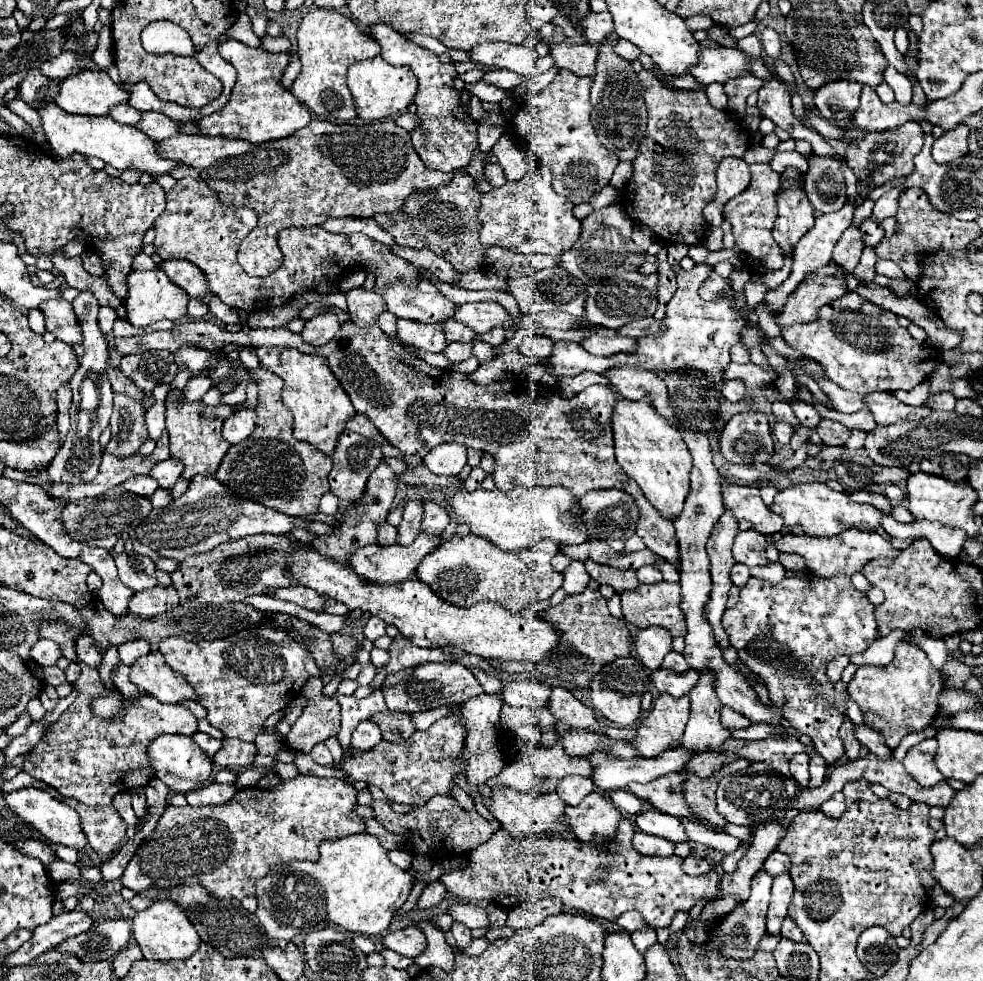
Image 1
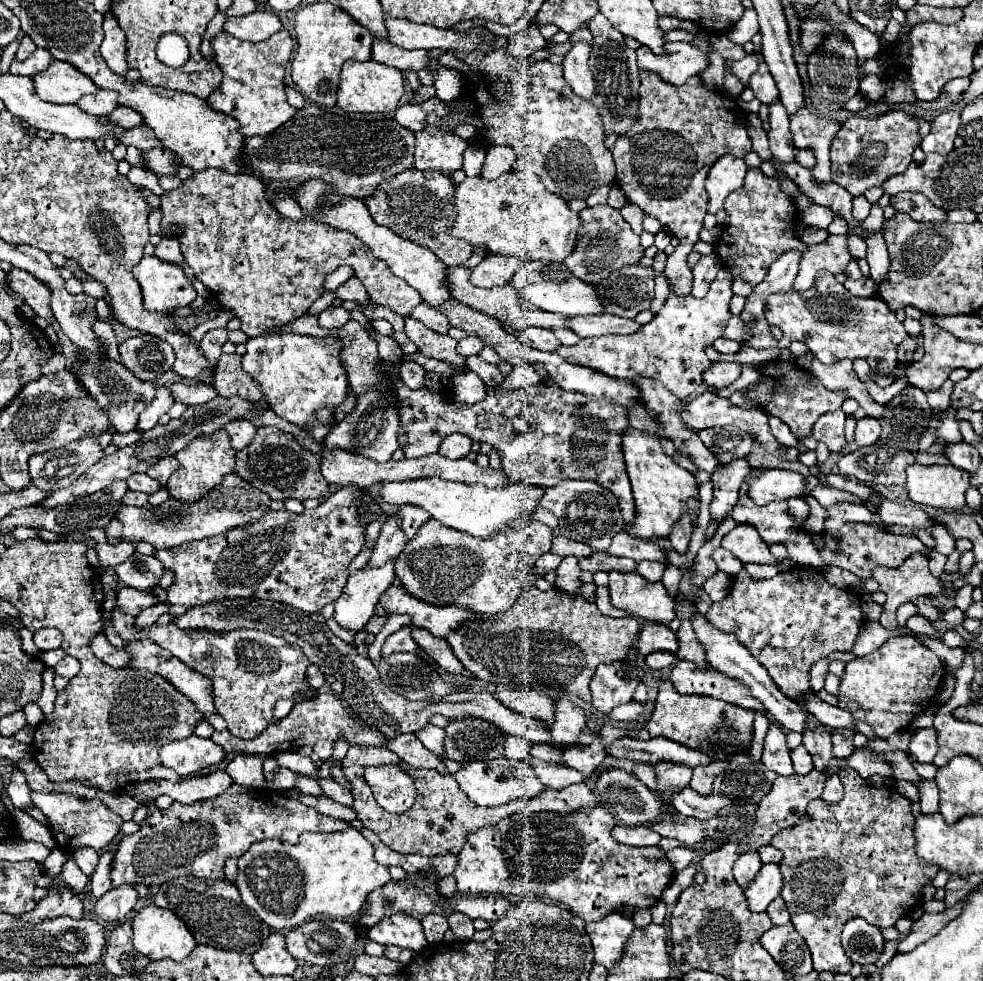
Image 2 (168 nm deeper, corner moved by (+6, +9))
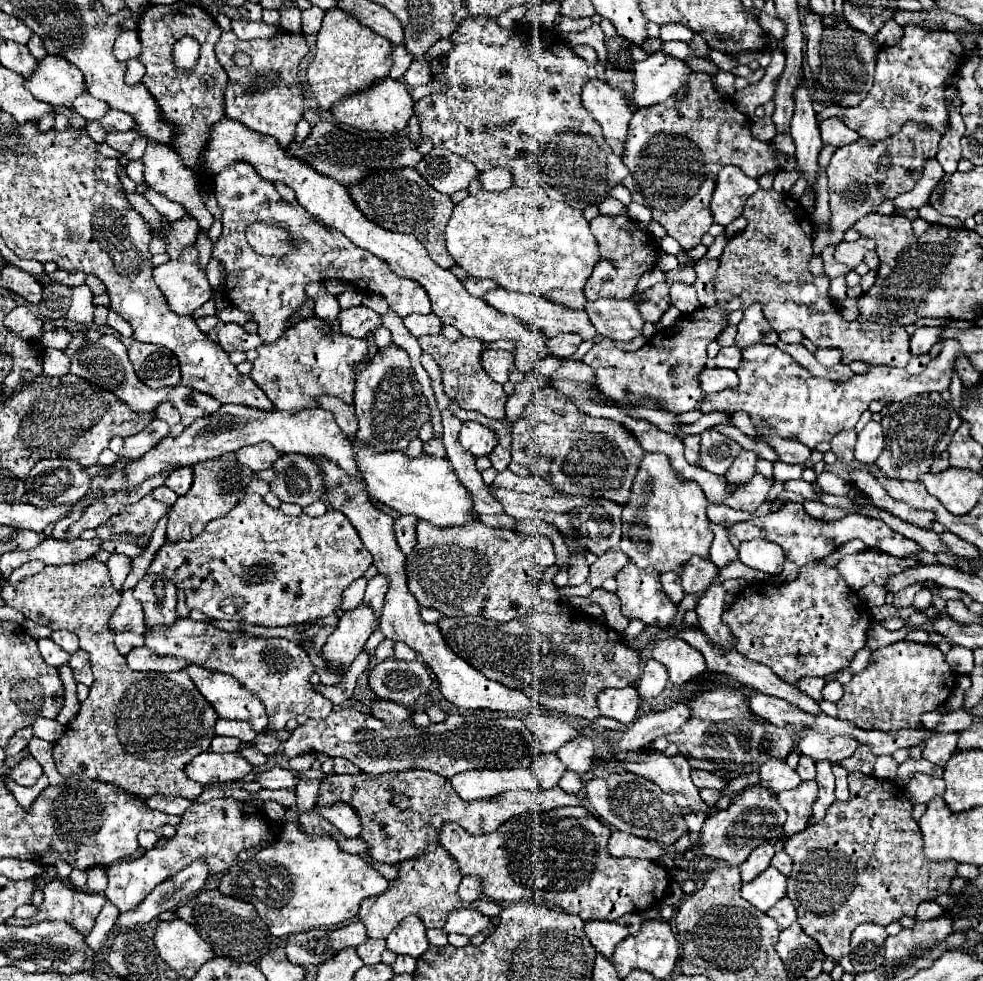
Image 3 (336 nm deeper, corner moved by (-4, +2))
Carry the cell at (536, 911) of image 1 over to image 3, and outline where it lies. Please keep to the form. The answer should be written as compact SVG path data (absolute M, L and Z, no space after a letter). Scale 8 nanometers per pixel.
M429 846L427 854L423 854L423 858L415 858L411 862L401 862L399 876L389 882L387 892L381 894L379 898L367 898L361 902L359 918L367 928L367 936L369 938L387 938L387 934L401 922L401 918L405 918L409 914L419 916L427 928L443 928L449 914L455 910L461 910L461 908L473 908L489 918L497 918L501 914L501 906L491 900L479 898L473 904L465 904L463 900L459 900L457 886L459 886L461 878L463 876L459 874L459 866L457 866L455 858L451 858L443 846Z

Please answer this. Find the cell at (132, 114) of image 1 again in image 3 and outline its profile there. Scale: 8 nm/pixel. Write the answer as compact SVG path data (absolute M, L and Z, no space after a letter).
M85 92L83 96L79 96L75 102L73 102L73 108L77 110L77 114L81 114L85 120L99 120L107 114L109 110L109 104L103 102L103 100L97 100L93 98L89 92Z

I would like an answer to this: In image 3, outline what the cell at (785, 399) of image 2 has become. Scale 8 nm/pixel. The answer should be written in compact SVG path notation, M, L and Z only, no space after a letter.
M939 338L939 342L943 344L941 354L931 358L931 362L925 366L925 372L919 376L909 374L905 368L871 366L867 374L853 376L847 382L833 382L829 378L813 376L777 346L751 346L743 350L743 362L737 368L739 386L705 396L701 412L725 410L733 414L737 410L743 410L753 418L757 432L763 432L763 426L767 424L779 436L787 438L789 434L793 434L799 438L801 444L813 450L819 442L829 442L831 436L839 430L855 428L857 420L873 400L885 400L891 404L901 402L909 396L947 390L955 374L955 362L963 352L959 350L959 342L955 342L953 338Z

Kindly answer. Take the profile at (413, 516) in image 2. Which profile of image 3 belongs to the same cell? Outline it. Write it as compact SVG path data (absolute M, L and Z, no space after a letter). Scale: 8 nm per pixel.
M399 516L395 520L395 536L397 536L399 548L403 550L403 554L409 554L417 544L417 534L415 534L417 522L419 518L415 516Z

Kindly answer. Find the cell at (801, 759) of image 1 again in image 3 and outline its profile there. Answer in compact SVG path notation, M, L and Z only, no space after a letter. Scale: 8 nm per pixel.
M781 758L767 760L759 768L759 776L761 776L761 784L771 786L775 792L791 790L791 788L797 788L801 784L799 774L793 768L789 768L789 764Z

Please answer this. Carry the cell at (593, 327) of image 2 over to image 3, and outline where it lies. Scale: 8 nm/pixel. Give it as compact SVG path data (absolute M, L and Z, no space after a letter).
M495 288L491 294L485 294L483 300L487 304L491 304L493 308L497 308L499 312L515 316L525 326L541 328L549 338L557 336L561 332L573 332L573 334L579 334L583 340L593 340L595 334L597 334L595 326L591 326L591 320L587 318L587 314L583 310L571 310L571 308L567 308L563 304L551 302L551 300L541 298L537 294L523 294L523 292L511 292L511 290L505 290L505 288Z

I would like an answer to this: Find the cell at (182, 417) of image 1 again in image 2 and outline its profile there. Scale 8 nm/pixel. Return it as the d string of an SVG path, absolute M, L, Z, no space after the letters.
M219 429L213 437L197 437L191 441L183 451L179 451L175 457L181 463L181 469L175 471L167 483L169 497L181 499L183 503L197 503L197 499L203 499L205 493L209 493L213 487L221 485L221 479L235 471L235 455L237 451L229 443L229 435L225 429Z

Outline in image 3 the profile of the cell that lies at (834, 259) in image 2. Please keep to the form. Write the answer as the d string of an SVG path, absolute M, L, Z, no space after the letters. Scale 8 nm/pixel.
M859 238L855 242L841 242L835 250L835 260L847 264L851 270L855 270L855 266L859 266L863 262L863 256L875 250L875 242L871 242L869 238Z

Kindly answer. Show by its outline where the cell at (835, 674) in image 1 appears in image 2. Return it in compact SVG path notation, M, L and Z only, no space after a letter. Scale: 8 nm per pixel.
M821 659L817 661L811 669L809 669L809 685L811 685L811 691L813 693L819 693L823 689L823 683L825 683L825 673L829 671L829 661L827 659Z

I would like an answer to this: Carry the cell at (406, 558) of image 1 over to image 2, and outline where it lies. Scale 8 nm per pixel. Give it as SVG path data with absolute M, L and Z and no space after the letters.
M389 561L385 567L351 573L343 595L335 601L333 617L339 627L347 631L361 631L365 627L365 623L375 615L375 605L381 593L385 593L395 579L393 563L395 561Z

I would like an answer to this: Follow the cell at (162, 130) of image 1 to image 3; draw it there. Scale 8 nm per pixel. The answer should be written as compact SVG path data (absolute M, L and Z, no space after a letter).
M109 110L99 122L107 132L125 132L125 130L133 130L137 126L137 122L135 122L135 118L131 118L131 114L125 114L119 110Z

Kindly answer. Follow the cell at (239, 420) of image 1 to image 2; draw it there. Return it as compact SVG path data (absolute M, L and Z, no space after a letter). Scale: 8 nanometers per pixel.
M235 419L235 421L229 421L225 425L225 431L229 433L233 449L241 451L241 449L245 449L253 441L257 429L255 429L253 423L247 423L245 419Z

